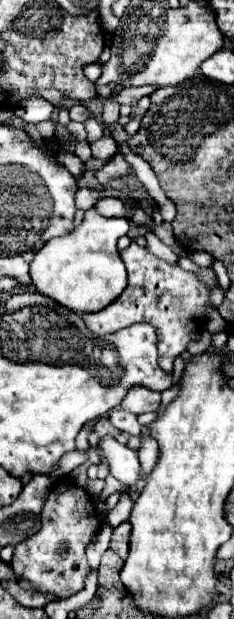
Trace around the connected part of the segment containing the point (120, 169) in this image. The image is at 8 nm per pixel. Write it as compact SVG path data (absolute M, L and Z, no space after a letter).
M118 153L108 165L104 165L100 171L96 171L96 179L98 179L100 187L104 188L110 179L122 177L128 171L130 171L130 165L124 161L122 153Z

